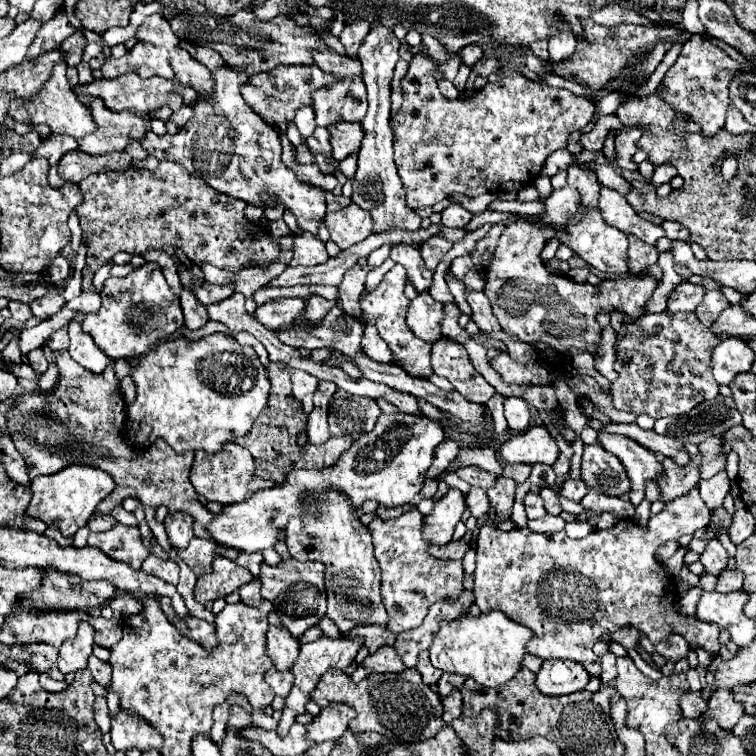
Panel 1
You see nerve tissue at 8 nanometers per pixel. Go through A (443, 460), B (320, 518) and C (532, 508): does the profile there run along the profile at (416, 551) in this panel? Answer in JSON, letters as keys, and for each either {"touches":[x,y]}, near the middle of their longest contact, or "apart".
{"A":"apart","B":{"touches":[380,575]},"C":"apart"}

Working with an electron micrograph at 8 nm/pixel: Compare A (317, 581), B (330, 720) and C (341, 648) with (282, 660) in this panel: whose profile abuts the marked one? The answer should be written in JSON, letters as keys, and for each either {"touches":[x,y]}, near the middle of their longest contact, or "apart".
{"A":{"touches":[291,634]},"B":"apart","C":{"touches":[296,657]}}

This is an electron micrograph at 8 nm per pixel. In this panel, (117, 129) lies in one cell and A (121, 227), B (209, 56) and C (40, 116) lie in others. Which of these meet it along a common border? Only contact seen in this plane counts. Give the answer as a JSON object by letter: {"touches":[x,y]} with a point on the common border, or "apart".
{"A":"apart","B":"apart","C":{"touches":[94,121]}}

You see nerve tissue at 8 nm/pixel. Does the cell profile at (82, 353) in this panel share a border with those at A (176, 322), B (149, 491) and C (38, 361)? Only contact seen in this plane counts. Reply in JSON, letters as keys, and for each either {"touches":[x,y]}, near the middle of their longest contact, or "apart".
{"A":{"touches":[95,343]},"B":{"touches":[86,367]},"C":"apart"}

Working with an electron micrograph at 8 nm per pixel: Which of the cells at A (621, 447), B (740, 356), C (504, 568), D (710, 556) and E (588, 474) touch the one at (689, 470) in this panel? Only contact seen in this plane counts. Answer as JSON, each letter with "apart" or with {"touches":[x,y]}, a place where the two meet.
{"A":{"touches":[661,473]},"B":"apart","C":{"touches":[681,495]},"D":"apart","E":"apart"}

